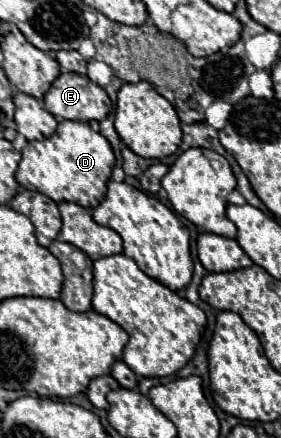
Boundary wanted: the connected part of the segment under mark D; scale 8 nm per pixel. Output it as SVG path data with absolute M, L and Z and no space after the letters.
M62 121L54 135L42 141L28 141L22 149L22 161L16 171L16 181L30 191L40 191L56 203L72 201L86 209L96 209L106 195L106 183L114 167L114 153L106 137L92 131L82 121Z

